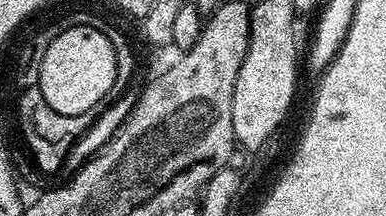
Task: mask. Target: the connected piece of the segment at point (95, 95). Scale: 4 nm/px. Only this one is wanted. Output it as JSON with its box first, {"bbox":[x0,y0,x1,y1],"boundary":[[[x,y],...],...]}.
{"bbox":[37,26,115,115],"boundary":[[[75,26],[63,29],[57,39],[51,40],[43,57],[37,84],[43,99],[47,99],[47,103],[59,111],[59,115],[83,115],[93,113],[96,105],[108,93],[114,92],[115,79],[115,48],[103,29]]]}

